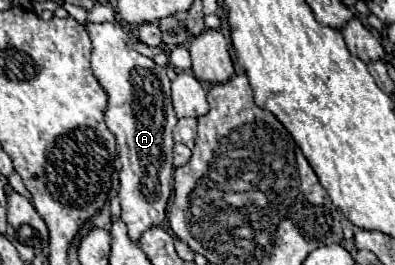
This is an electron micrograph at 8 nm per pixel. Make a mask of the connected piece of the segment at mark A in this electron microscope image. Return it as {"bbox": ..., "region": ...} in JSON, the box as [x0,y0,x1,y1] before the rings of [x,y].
{"bbox":[86,22,176,242],"region":[[[118,22],[86,24],[86,32],[92,40],[92,72],[108,94],[106,124],[118,140],[118,158],[122,164],[120,190],[118,190],[120,206],[122,206],[122,222],[128,228],[130,240],[138,242],[148,228],[160,226],[164,222],[166,204],[170,198],[170,180],[174,176],[172,128],[176,126],[176,114],[170,100],[170,80],[162,66],[158,66],[152,58],[146,58],[134,50],[130,36],[122,30]]]}

